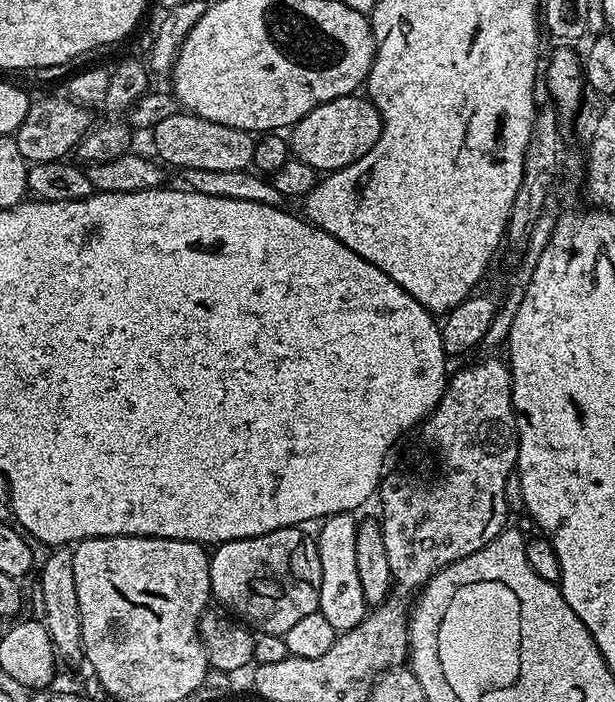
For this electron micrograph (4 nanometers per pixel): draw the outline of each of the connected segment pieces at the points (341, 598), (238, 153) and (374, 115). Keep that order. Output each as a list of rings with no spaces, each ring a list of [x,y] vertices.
[[[351,512],[329,516],[319,525],[320,536],[315,537],[322,570],[319,612],[330,626],[334,626],[337,634],[358,626],[370,611],[366,598],[362,598],[362,581],[358,578],[358,565],[354,559],[357,523],[357,517]]]
[[[177,110],[170,114],[170,118],[162,118],[162,122],[151,129],[150,135],[156,147],[155,155],[165,165],[173,164],[177,170],[248,170],[253,167],[256,144],[253,133],[243,132],[234,126],[222,126],[190,112]]]
[[[364,94],[334,98],[306,114],[290,129],[290,152],[293,157],[306,162],[317,173],[337,172],[350,166],[378,142],[382,118]]]

